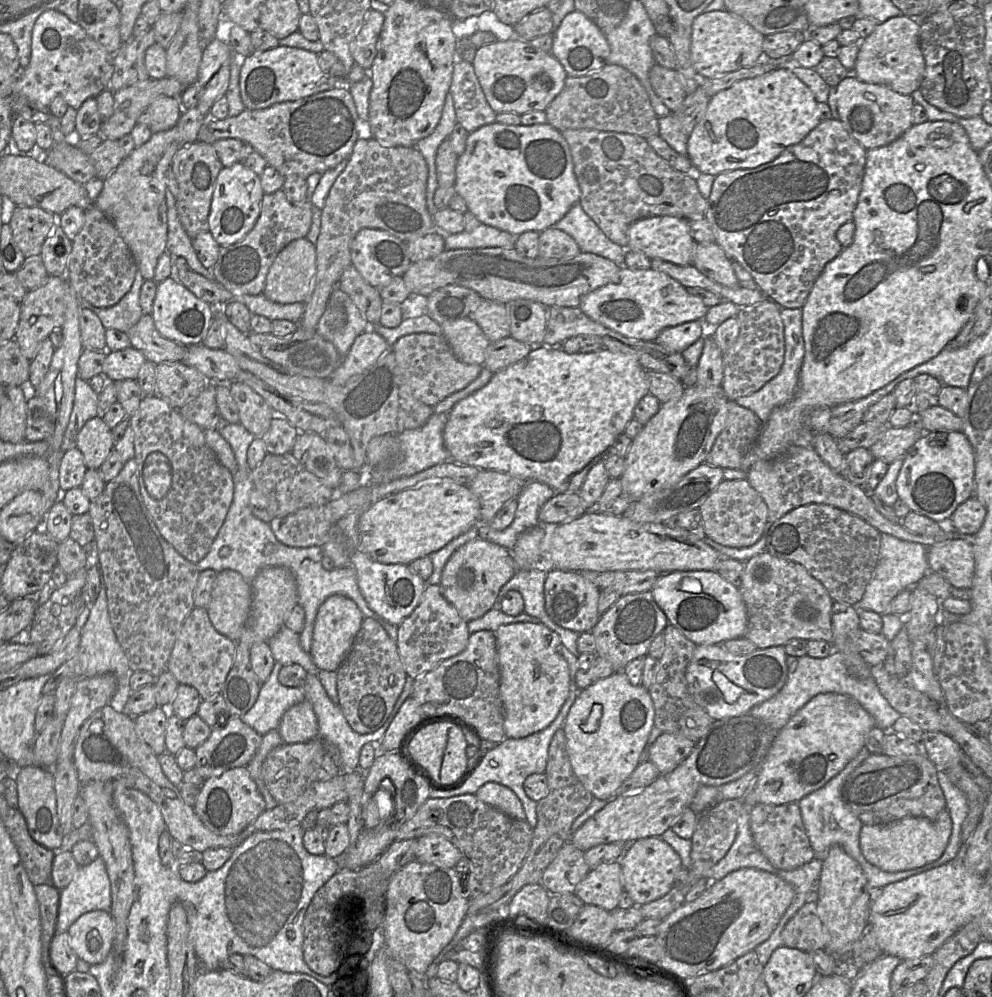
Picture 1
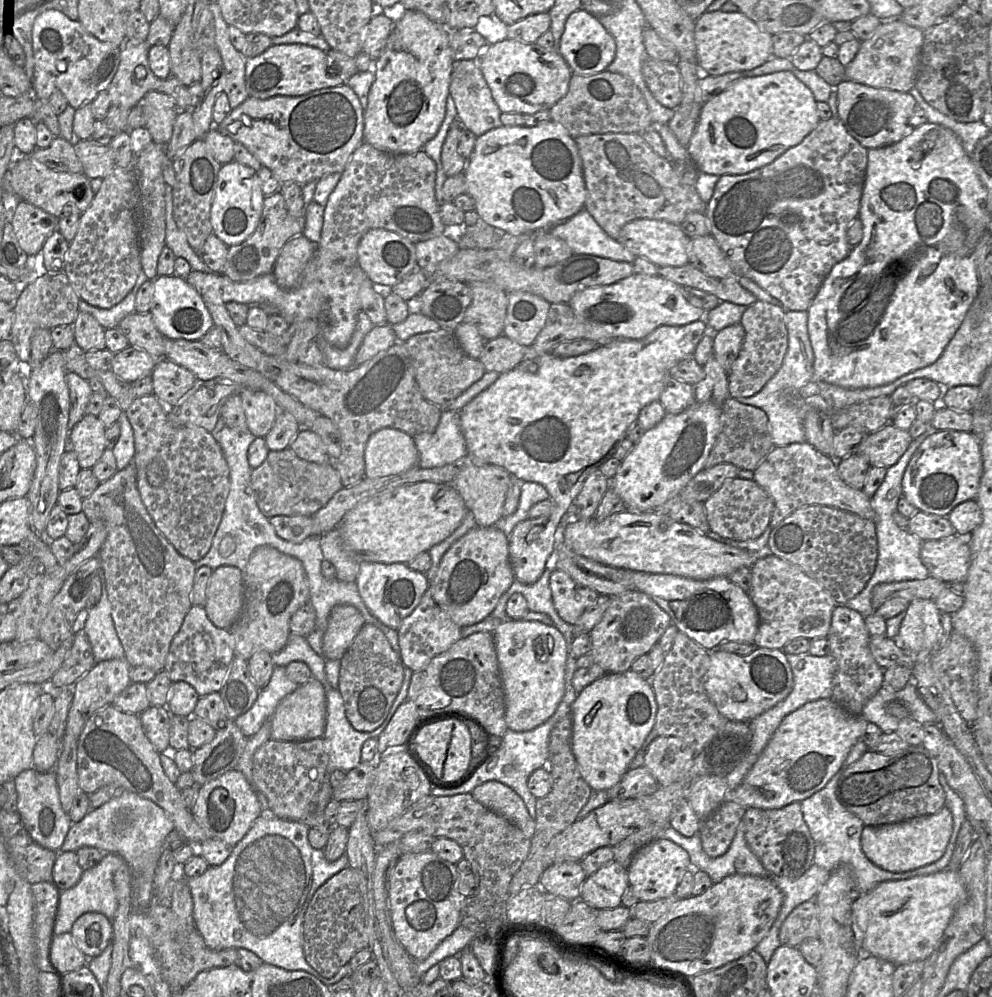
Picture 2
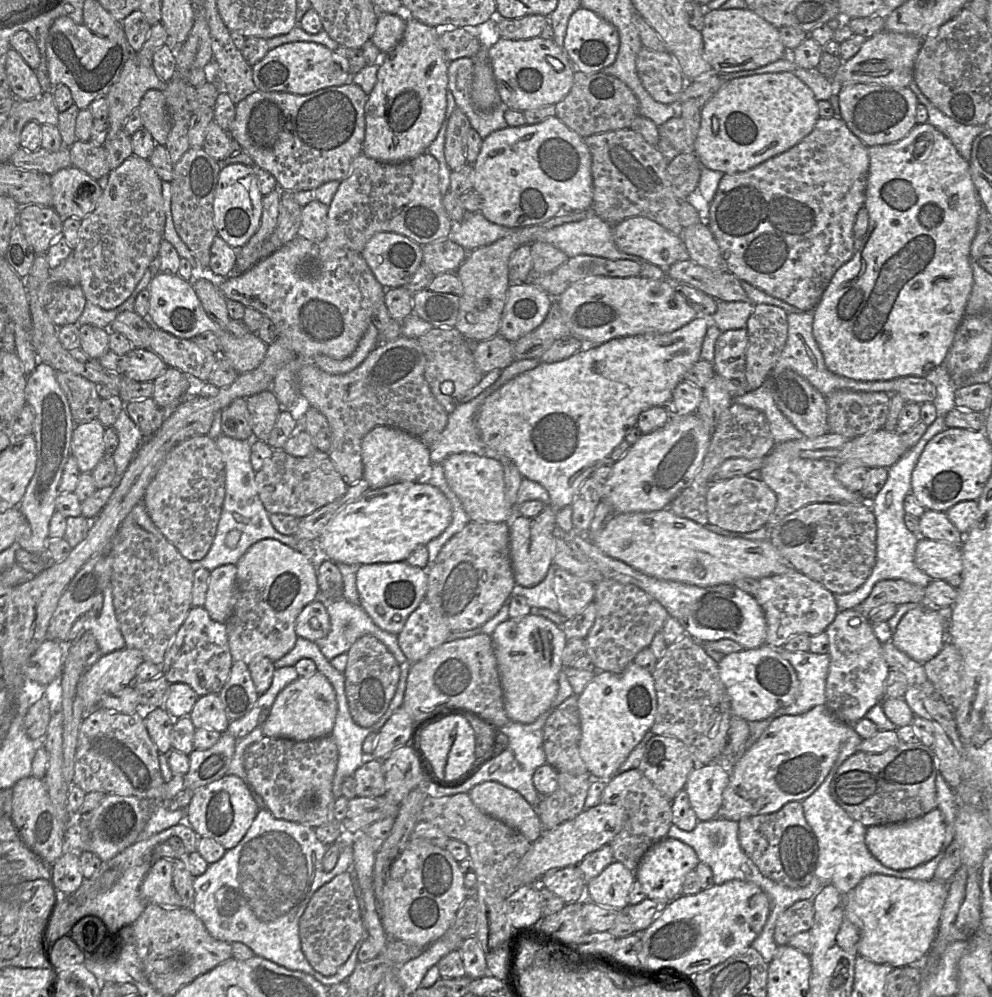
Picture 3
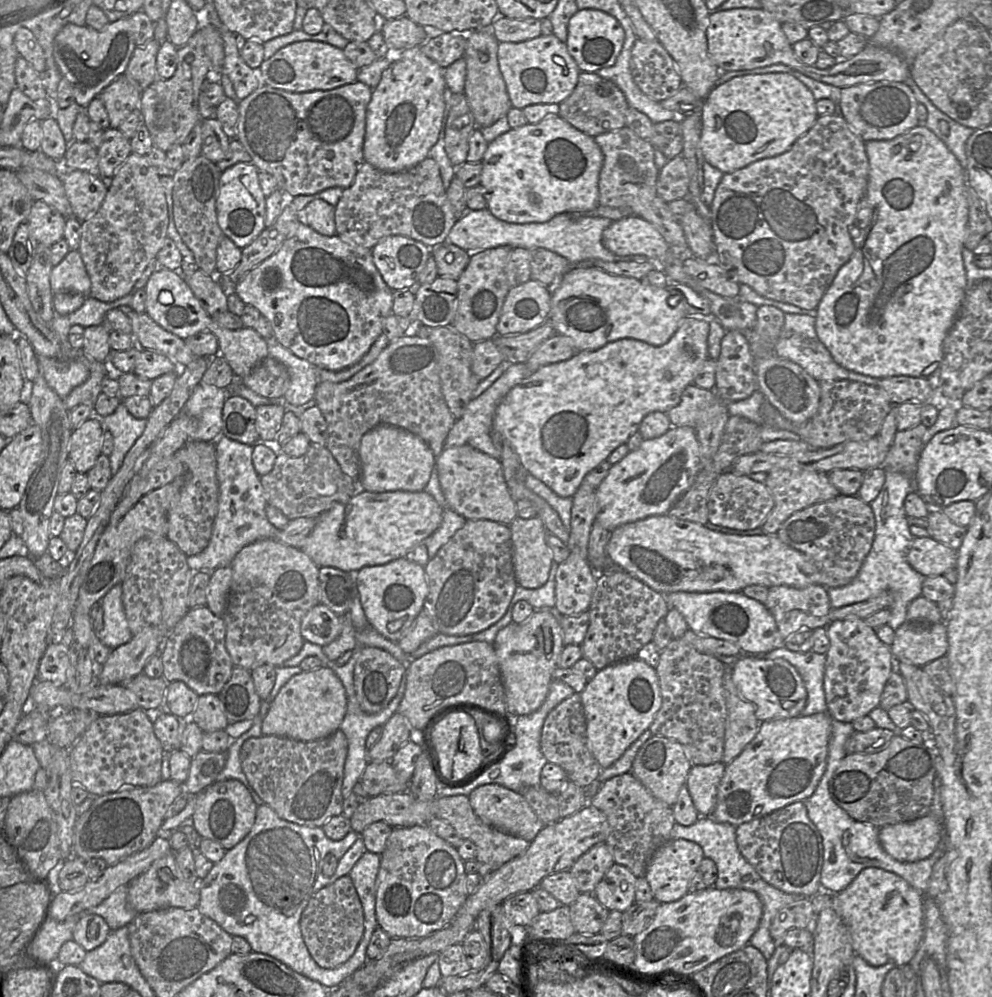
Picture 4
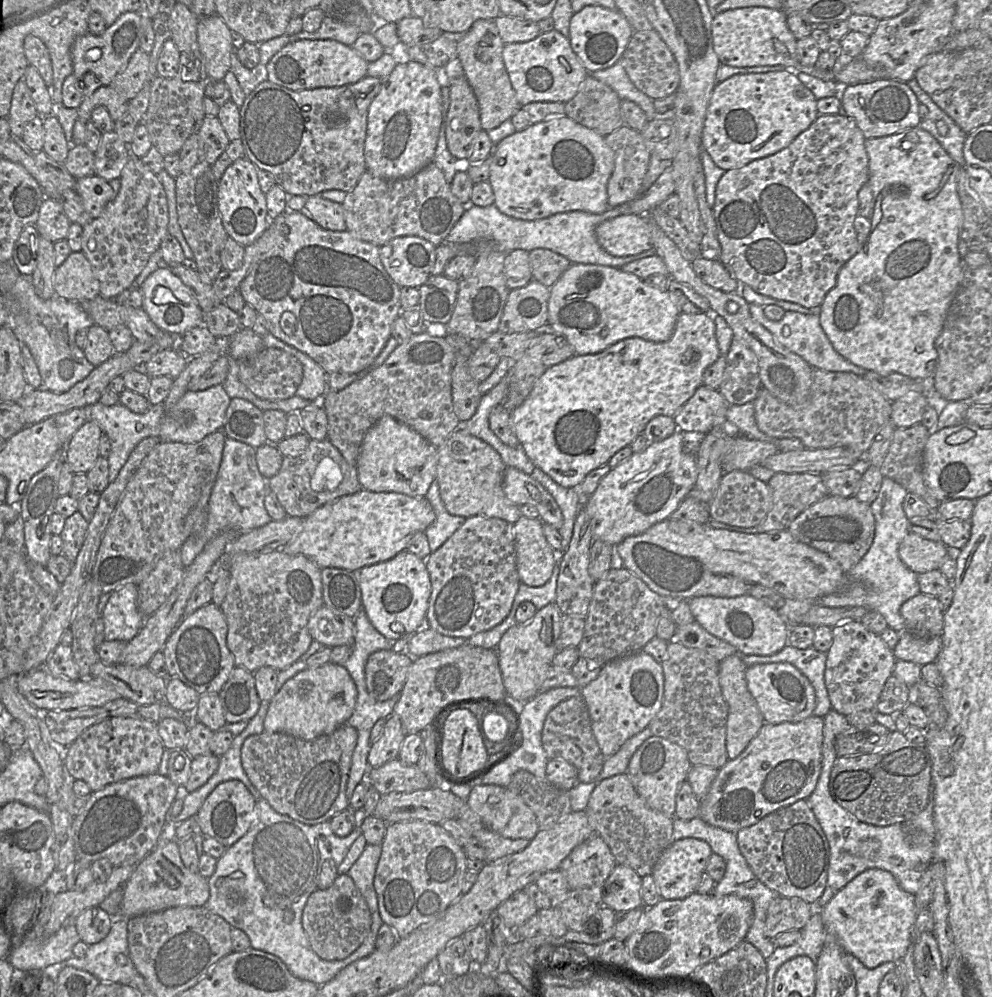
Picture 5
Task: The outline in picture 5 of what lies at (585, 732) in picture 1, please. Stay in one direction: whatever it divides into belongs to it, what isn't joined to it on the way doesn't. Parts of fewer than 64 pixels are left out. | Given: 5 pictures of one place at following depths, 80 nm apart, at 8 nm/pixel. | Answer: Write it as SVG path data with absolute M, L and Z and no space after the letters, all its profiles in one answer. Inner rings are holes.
M642 651L604 664L597 678L581 688L592 732L606 758L615 754L626 740L649 727L662 706L663 693L662 666Z

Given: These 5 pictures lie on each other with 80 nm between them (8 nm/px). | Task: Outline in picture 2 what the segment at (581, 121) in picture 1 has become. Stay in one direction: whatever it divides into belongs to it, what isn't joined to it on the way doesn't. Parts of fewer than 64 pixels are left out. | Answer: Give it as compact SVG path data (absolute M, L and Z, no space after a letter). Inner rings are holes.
M603 70L592 75L572 74L567 93L550 109L550 119L562 125L572 138L598 133L642 133L653 124L644 96L626 76Z

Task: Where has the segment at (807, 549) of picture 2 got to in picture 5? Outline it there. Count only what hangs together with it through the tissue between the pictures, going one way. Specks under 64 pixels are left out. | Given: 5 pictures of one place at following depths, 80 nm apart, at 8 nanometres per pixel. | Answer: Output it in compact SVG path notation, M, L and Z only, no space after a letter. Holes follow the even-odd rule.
M827 496L801 512L787 530L798 542L827 554L839 564L846 574L862 559L872 545L875 534L875 518L871 505L860 502L854 496L849 498Z

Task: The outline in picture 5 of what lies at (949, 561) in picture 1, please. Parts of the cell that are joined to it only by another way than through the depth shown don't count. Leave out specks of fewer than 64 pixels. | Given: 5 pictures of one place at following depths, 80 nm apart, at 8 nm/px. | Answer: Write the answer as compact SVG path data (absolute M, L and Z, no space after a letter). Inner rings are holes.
M908 532L898 549L902 562L917 574L939 569L950 556L950 549L941 541L933 541Z

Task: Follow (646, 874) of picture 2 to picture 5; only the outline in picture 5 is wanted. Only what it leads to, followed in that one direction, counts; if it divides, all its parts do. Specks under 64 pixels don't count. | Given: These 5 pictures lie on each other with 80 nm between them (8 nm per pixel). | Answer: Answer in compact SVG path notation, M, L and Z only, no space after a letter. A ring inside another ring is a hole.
M683 838L673 841L659 856L651 876L662 899L684 899L696 892L701 875L712 854L711 847L703 840Z

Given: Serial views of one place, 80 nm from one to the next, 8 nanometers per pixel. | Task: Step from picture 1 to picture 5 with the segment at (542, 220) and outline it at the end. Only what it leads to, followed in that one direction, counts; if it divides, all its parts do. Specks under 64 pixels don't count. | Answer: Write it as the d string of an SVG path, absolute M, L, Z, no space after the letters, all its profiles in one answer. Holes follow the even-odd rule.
M567 115L554 116L541 122L530 124L522 131L515 131L510 136L495 145L491 154L490 176L488 182L494 192L494 205L505 215L522 220L538 220L547 218L557 213L570 211L586 211L589 213L600 214L606 212L610 206L608 203L607 184L614 169L615 153L606 143L605 136L596 131L585 127Z

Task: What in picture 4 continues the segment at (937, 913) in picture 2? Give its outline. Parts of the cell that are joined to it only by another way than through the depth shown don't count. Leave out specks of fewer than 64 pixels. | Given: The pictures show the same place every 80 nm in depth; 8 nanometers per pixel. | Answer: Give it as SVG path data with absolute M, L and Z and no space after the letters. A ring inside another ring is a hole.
M866 868L843 891L833 895L833 908L849 932L855 955L874 967L887 963L903 966L910 963L923 938L923 900L924 895L900 876L880 868Z

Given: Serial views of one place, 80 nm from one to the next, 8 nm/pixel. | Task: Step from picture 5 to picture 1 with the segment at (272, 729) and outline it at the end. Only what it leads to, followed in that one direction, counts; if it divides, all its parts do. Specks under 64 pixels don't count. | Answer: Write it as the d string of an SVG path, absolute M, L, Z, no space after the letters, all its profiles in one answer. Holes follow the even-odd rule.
M305 700L289 708L282 716L278 732L287 744L304 743L317 738L319 725L312 704Z

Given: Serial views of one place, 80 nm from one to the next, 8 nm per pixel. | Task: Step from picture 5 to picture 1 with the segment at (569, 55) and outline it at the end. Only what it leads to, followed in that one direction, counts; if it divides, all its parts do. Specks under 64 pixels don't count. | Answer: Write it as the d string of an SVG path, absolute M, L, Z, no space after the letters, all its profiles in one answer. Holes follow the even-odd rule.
M495 41L476 51L472 64L487 101L497 114L544 111L564 87L568 76L562 64L552 53L544 52L528 41Z

